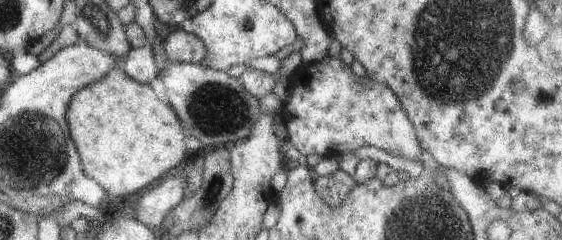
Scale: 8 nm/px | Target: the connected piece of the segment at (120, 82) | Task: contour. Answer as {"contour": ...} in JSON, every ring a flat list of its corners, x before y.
{"contour":[[119,66,112,67,97,81,80,87,67,102,64,118,82,174,95,181,111,197,127,199,127,195,149,188,156,179,172,174,189,158,183,144,185,130,174,110,155,96,149,84,127,77]]}

